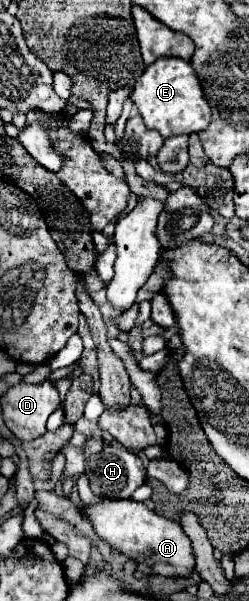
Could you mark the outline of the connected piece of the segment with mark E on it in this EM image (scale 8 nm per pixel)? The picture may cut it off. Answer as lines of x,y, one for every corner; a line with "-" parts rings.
160,58
152,62
136,80
132,102
144,118
144,124
150,130
158,130
164,138
200,132
210,124
210,106
204,100
198,76
194,74
192,64
182,58

